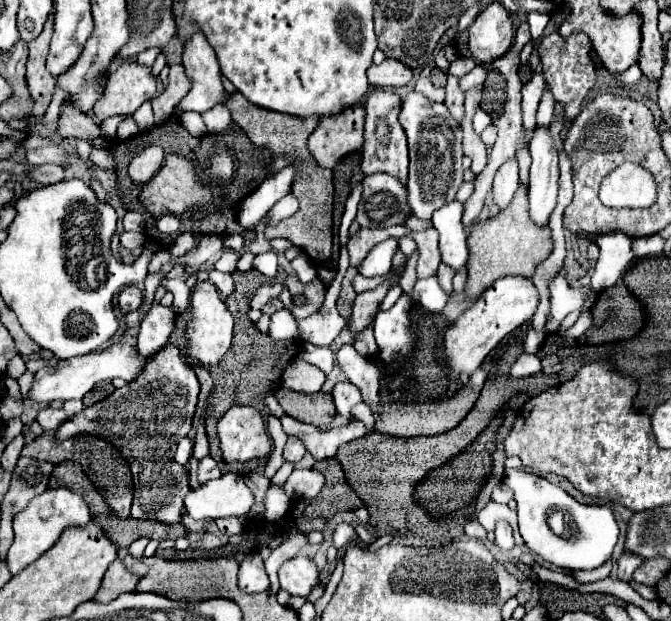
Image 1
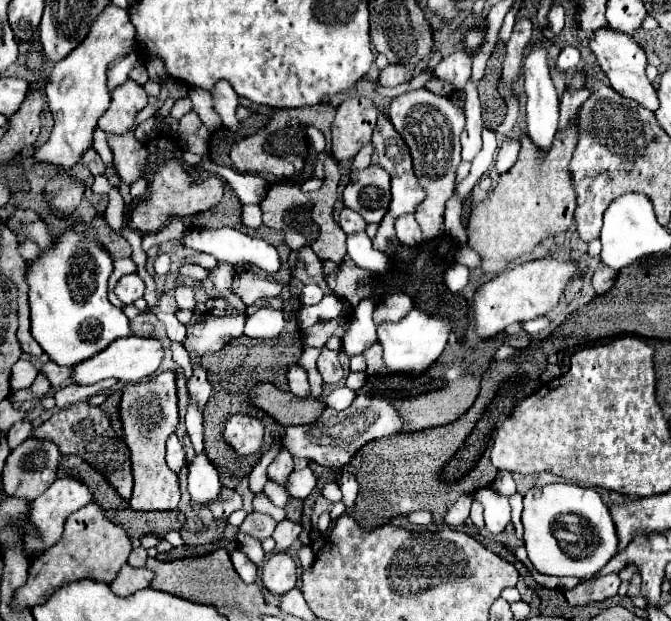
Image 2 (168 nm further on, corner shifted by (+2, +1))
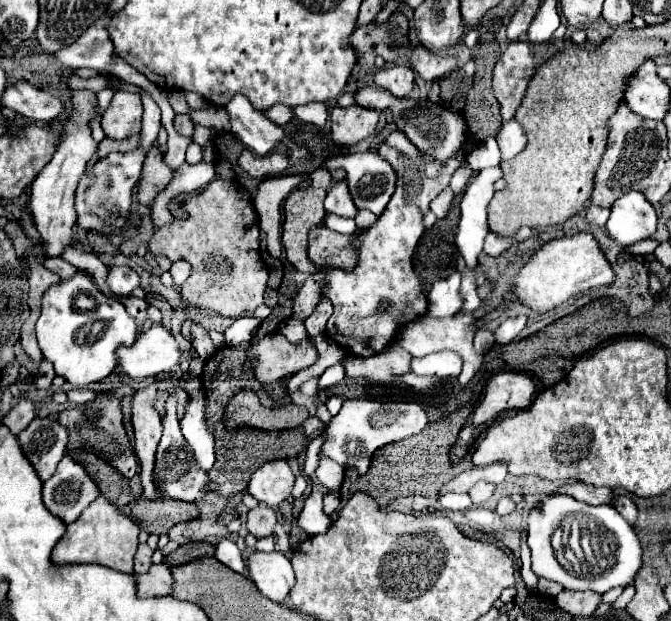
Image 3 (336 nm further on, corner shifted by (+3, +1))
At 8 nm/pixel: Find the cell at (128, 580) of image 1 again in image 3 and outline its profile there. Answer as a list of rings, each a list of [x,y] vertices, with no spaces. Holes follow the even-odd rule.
[[[151,565],[151,569],[145,575],[135,575],[135,589],[139,597],[159,597],[159,595],[171,595],[171,567]]]

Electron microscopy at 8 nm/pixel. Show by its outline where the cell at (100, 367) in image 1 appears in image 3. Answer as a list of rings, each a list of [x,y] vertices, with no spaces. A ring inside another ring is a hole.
[[[153,323],[153,327],[143,331],[131,347],[121,345],[117,349],[117,369],[129,379],[147,379],[173,369],[179,357],[181,347],[177,339],[163,323]]]

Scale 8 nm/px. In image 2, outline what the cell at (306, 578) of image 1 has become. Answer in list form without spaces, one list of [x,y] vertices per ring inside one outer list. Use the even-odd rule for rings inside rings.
[[[274,553],[272,557],[266,559],[260,577],[262,577],[262,585],[272,595],[280,597],[280,595],[284,595],[296,587],[300,573],[298,573],[296,561],[290,555]]]

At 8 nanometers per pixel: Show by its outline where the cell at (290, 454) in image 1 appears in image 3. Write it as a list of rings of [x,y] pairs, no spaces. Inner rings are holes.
[[[267,461],[259,467],[249,481],[249,493],[269,507],[279,507],[285,499],[291,497],[295,475],[287,461]]]

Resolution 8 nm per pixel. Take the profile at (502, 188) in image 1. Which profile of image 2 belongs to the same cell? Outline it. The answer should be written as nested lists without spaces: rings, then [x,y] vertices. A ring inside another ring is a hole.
[[[504,139],[498,151],[498,159],[496,159],[496,169],[498,173],[506,173],[518,159],[518,151],[520,151],[520,141],[518,139]]]

